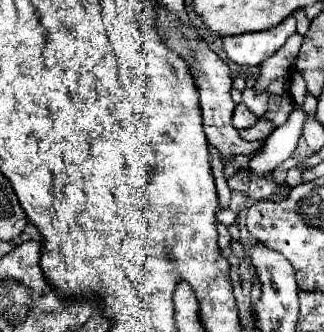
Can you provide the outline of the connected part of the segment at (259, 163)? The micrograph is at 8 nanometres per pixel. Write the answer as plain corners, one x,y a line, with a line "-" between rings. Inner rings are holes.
298,108
288,116
288,120
282,126
274,128
264,142
264,150
250,158
250,170
254,174
266,174
280,166
286,158
290,158
298,144
298,138
302,136
304,120
306,114
302,108

